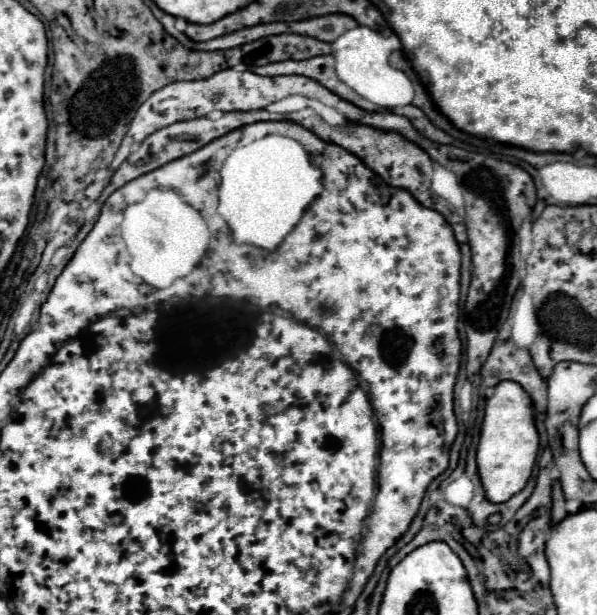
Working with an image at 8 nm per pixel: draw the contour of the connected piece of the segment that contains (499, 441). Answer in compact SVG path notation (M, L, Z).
M501 381L495 387L495 393L487 399L481 439L477 447L479 477L485 489L485 497L491 503L505 503L527 485L537 459L537 449L539 435L535 429L533 405L529 395L521 389L521 385L513 381Z

